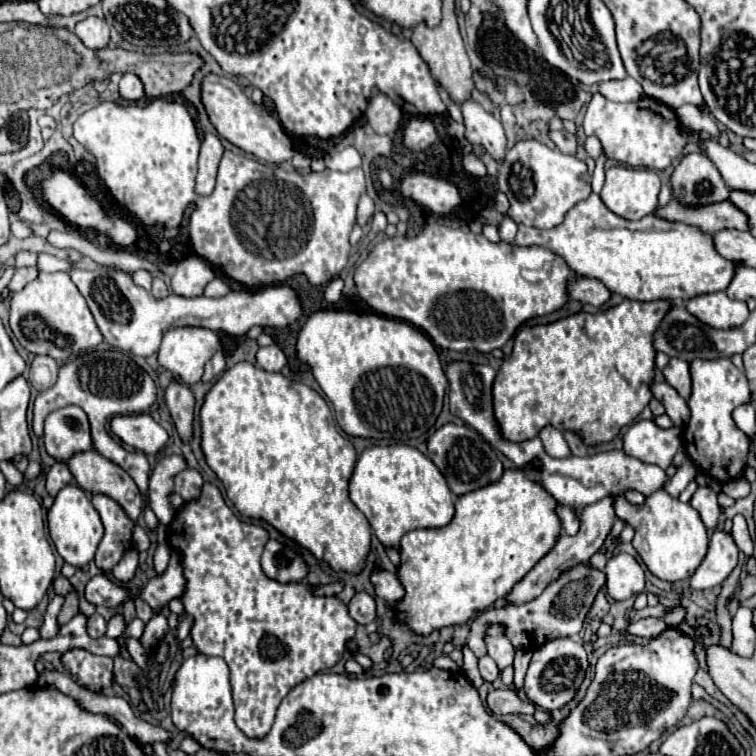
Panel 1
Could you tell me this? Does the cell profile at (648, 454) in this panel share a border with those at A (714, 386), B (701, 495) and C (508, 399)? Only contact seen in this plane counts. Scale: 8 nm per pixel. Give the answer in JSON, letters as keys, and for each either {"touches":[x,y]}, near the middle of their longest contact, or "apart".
{"A":{"touches":[682,437]},"B":"apart","C":{"touches":[629,425]}}

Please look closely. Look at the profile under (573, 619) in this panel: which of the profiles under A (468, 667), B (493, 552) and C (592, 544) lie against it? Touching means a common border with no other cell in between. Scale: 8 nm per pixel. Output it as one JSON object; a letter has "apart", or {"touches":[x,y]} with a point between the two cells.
{"A":{"touches":[471,650]},"B":{"touches":[482,611]},"C":{"touches":[547,586]}}

